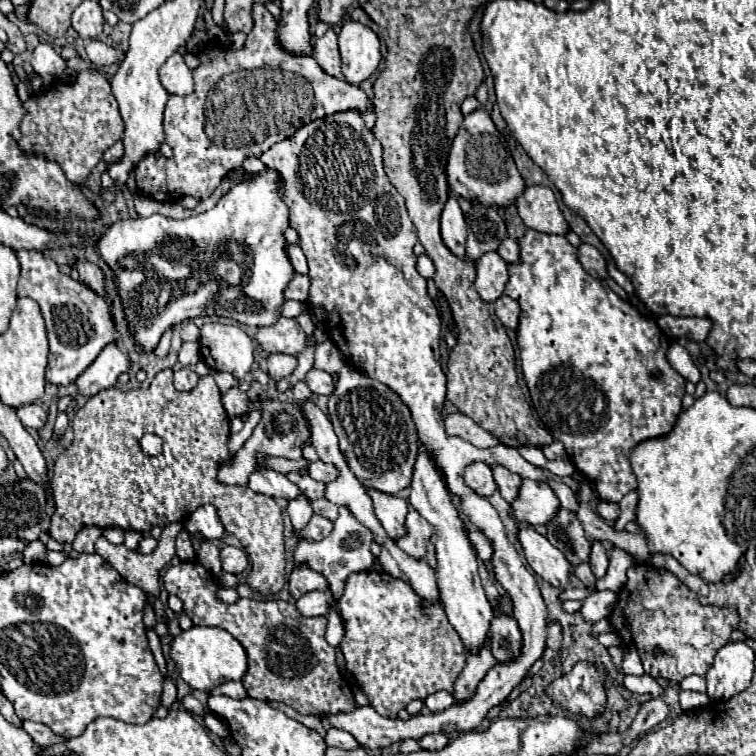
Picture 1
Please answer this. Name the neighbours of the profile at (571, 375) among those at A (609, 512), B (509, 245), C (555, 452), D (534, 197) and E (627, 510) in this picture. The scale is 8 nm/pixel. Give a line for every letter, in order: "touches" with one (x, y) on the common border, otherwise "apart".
A: touches (606, 500)
B: touches (518, 253)
C: touches (563, 445)
D: touches (545, 232)
E: touches (625, 494)

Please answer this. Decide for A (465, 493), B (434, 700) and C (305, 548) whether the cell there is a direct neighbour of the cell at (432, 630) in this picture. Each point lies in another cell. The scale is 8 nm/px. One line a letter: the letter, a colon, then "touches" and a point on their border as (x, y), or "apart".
A: touches (380, 714)
B: touches (436, 691)
C: touches (346, 579)

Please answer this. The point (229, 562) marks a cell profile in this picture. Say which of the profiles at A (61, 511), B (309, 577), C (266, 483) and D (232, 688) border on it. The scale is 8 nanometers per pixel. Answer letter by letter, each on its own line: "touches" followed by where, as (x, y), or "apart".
A: touches (246, 556)
B: apart
C: apart
D: apart

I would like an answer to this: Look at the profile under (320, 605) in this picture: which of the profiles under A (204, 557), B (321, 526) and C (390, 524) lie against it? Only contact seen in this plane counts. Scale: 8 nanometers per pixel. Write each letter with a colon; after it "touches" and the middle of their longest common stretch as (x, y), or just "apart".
A: apart
B: apart
C: apart

